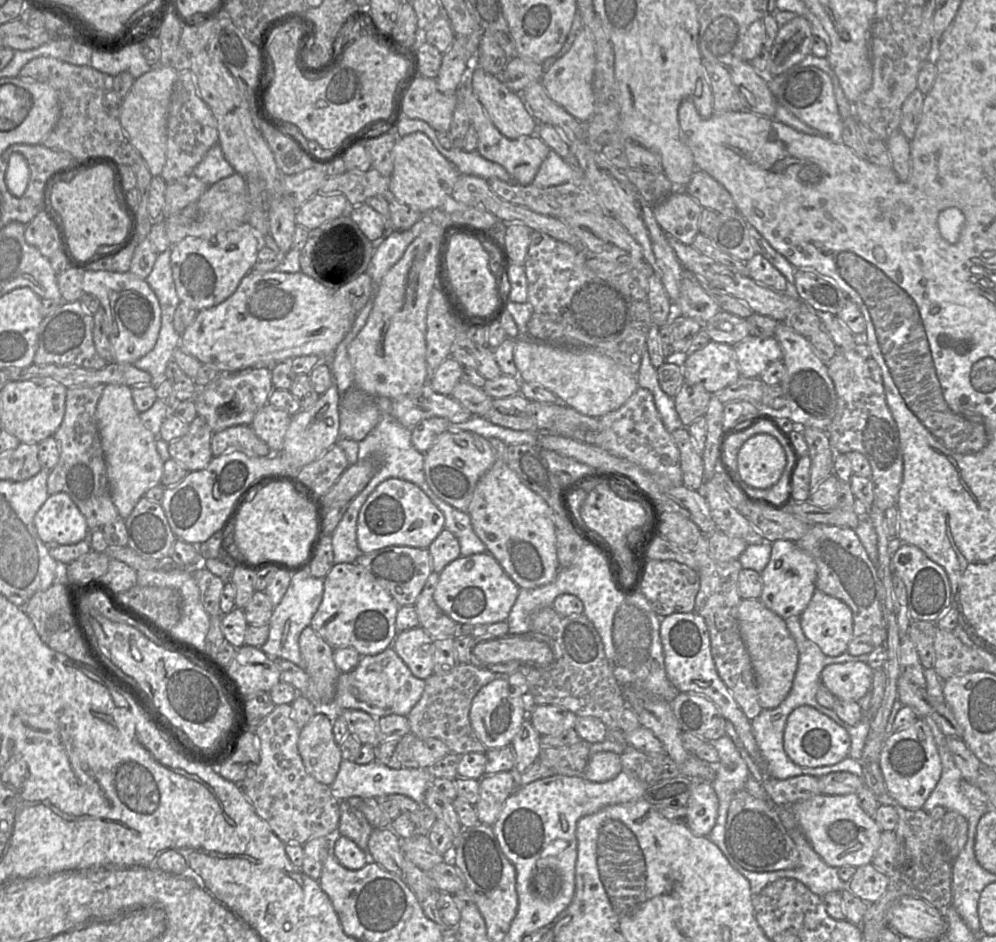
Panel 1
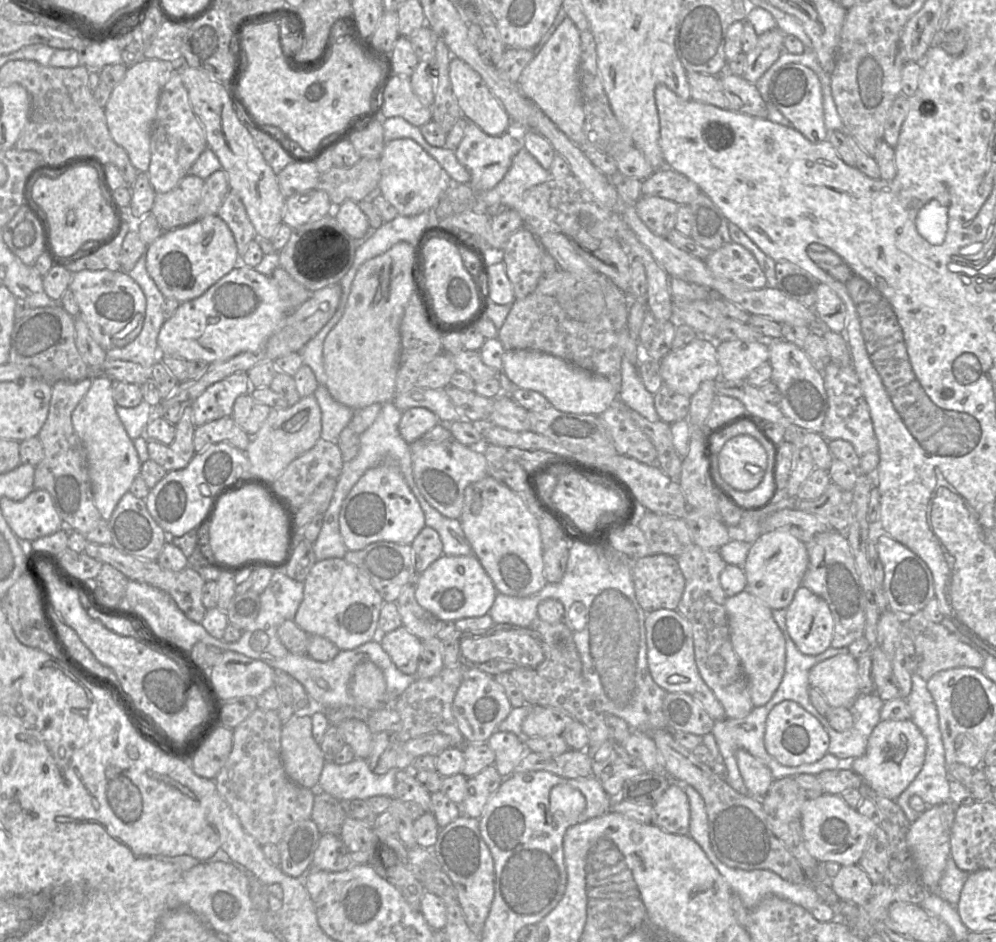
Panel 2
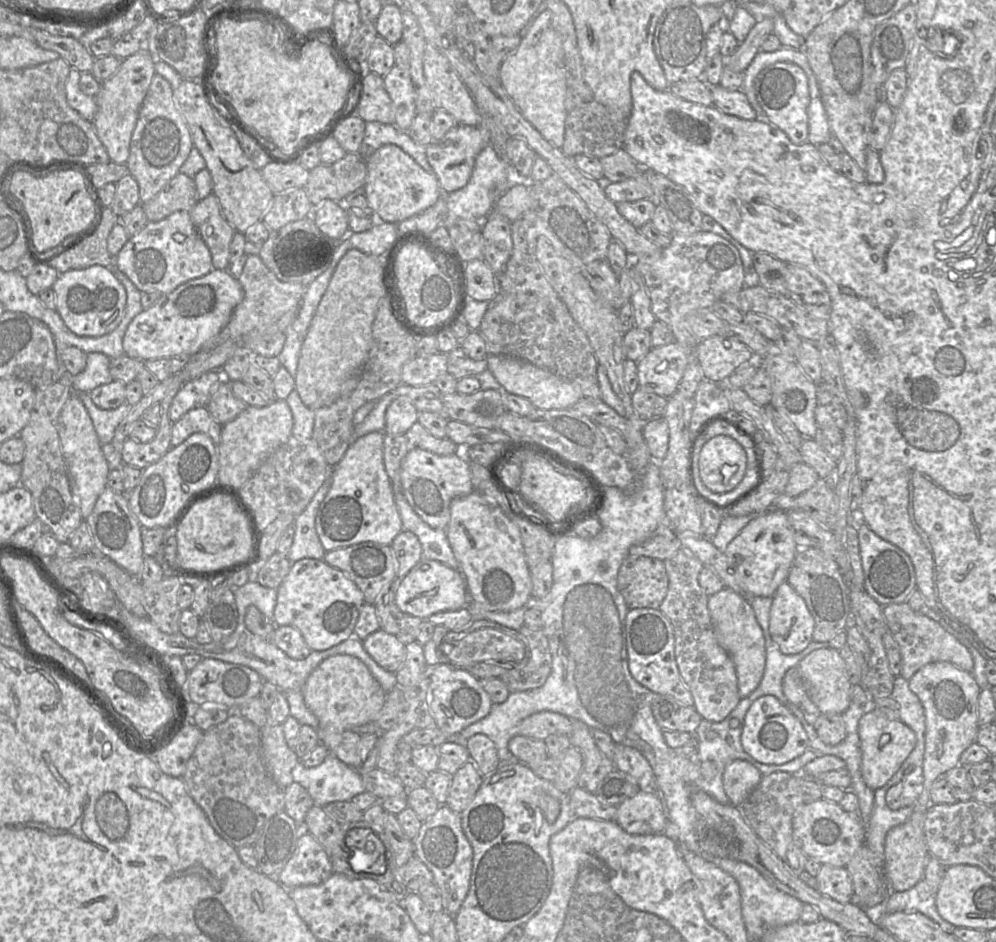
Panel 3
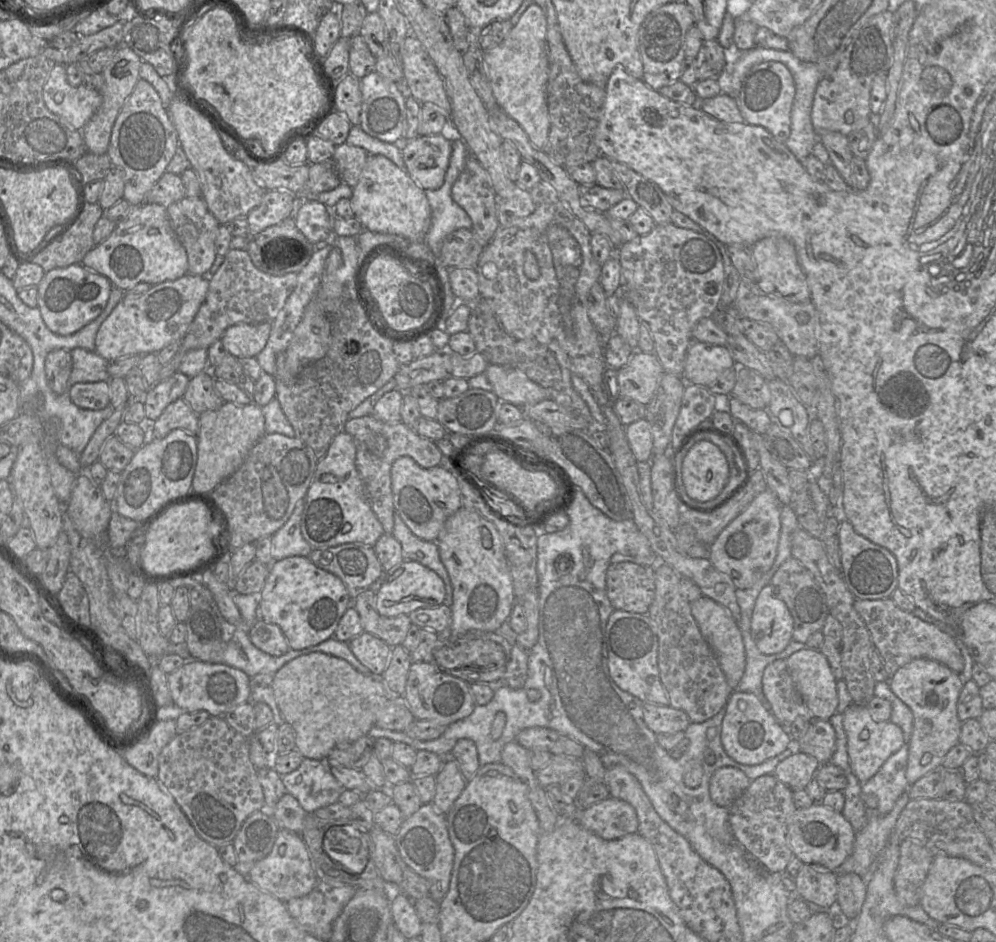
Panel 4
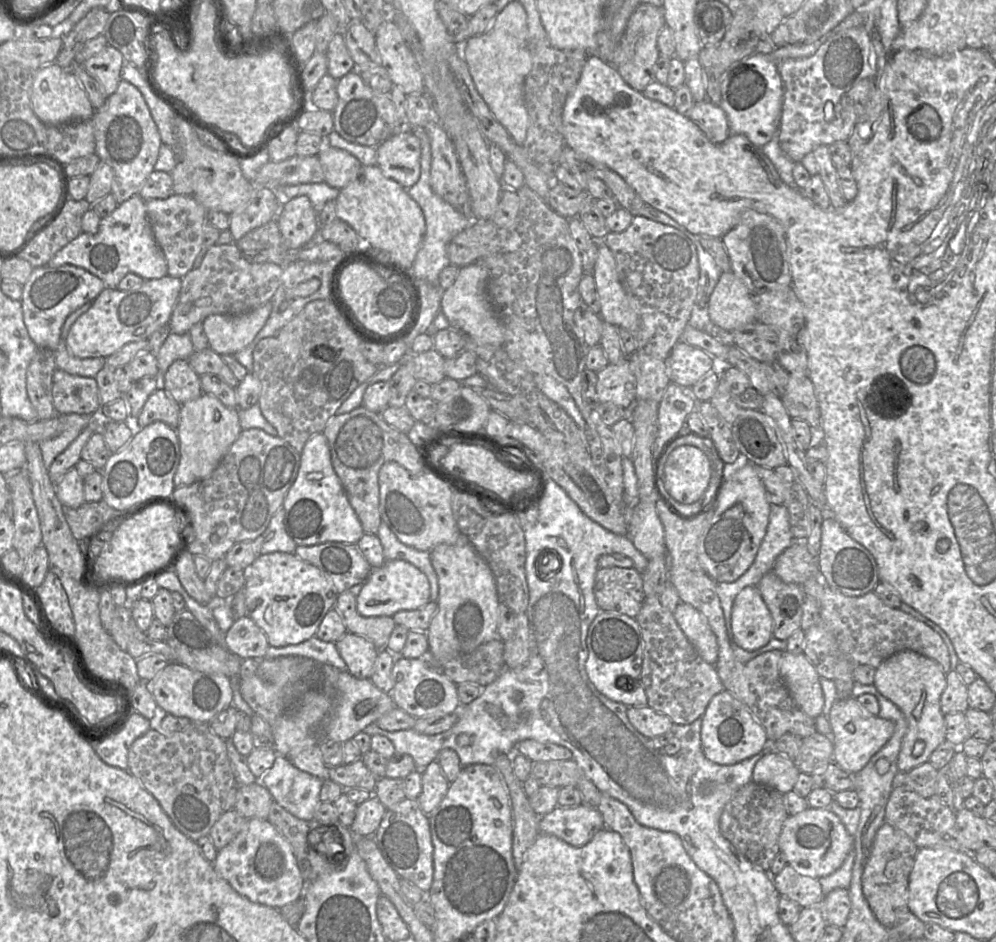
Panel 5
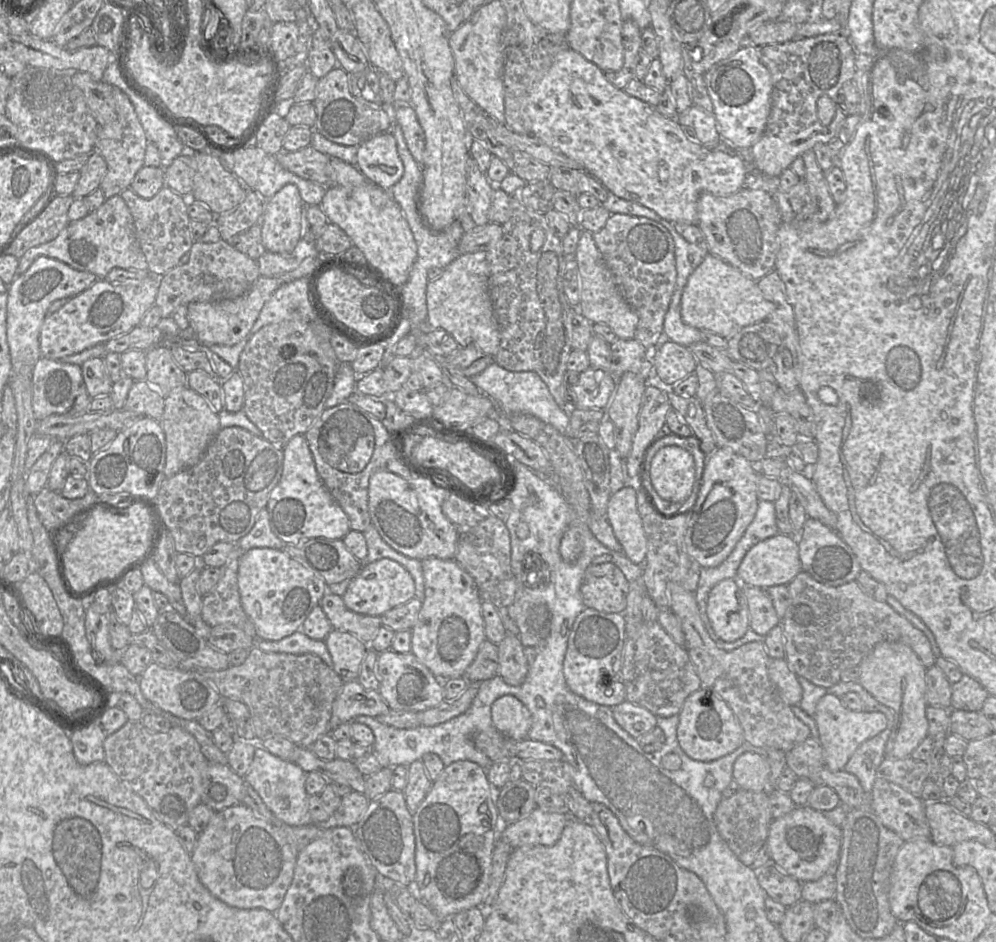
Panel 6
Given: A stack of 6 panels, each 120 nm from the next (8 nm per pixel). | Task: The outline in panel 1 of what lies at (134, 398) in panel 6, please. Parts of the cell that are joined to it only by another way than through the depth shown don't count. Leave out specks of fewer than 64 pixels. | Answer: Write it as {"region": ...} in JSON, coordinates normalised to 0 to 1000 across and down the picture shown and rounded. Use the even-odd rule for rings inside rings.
{"region":[[[250,451],[233,452],[215,459],[212,466],[212,479],[215,484],[237,478],[260,485],[275,482]]]}

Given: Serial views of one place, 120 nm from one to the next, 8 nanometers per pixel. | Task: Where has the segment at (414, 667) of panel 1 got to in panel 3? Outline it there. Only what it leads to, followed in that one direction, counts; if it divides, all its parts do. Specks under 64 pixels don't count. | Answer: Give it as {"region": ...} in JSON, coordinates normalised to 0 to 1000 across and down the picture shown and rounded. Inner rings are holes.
{"region":[[[380,669],[369,674],[363,683],[369,694],[391,713],[398,714],[406,704],[408,684],[394,673]]]}

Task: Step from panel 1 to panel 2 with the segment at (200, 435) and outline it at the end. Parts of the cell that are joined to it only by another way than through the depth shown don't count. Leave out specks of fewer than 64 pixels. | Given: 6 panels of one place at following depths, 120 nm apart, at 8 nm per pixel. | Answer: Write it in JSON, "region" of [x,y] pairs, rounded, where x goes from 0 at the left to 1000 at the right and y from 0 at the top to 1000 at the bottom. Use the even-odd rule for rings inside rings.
{"region":[[[190,430],[186,432],[183,445],[176,450],[176,465],[171,471],[155,467],[148,470],[150,487],[156,489],[169,501],[186,497],[198,481],[195,475],[197,451],[193,447]]]}

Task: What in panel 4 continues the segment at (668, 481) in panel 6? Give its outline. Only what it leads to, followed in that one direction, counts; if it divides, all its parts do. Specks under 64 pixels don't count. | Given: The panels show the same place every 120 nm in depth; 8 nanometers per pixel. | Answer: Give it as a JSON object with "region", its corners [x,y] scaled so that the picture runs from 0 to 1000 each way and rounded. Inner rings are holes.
{"region":[[[711,468],[693,472],[684,490],[690,527],[699,533],[718,530],[730,514],[732,494],[722,475]]]}

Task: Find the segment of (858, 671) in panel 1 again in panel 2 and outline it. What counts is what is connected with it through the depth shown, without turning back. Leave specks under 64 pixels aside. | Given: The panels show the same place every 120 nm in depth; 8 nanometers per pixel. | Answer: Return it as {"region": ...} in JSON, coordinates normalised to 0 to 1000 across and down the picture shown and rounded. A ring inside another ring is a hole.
{"region":[[[840,695],[819,705],[812,713],[814,730],[821,731],[833,751],[853,752],[863,738],[861,705],[854,695]]]}

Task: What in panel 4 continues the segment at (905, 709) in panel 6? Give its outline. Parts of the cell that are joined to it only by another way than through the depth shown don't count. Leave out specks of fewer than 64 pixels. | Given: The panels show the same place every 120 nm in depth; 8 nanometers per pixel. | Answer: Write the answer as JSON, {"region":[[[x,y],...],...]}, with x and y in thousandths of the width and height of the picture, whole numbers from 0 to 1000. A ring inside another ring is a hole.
{"region":[[[934,699],[917,700],[904,708],[891,724],[895,734],[913,751],[917,758],[917,775],[912,788],[910,816],[911,829],[916,832],[930,822],[944,816],[947,805],[952,797],[963,790],[966,765],[962,761],[961,747],[968,724],[962,714]]]}

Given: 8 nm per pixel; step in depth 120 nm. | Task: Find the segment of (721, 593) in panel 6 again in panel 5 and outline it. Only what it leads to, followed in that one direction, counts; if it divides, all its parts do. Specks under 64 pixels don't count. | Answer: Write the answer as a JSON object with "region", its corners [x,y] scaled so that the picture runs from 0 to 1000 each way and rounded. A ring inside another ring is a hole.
{"region":[[[749,623],[739,633],[734,671],[736,680],[748,690],[760,690],[776,677],[776,657],[760,623]]]}

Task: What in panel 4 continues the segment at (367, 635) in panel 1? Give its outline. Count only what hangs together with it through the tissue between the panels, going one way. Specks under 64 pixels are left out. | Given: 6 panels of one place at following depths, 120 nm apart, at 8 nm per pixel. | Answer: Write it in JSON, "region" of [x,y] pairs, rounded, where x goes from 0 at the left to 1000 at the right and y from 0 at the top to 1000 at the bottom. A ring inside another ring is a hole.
{"region":[[[303,590],[274,596],[261,631],[260,657],[280,665],[292,690],[307,689],[334,677],[345,651],[355,644],[340,613]]]}

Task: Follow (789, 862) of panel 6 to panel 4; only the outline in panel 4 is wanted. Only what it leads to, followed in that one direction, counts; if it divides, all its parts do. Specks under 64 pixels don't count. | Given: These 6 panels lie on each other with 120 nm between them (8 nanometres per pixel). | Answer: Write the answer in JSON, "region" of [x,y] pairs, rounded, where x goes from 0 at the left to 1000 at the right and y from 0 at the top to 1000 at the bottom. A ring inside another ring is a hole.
{"region":[[[817,852],[811,858],[800,859],[790,878],[789,891],[798,911],[806,917],[819,917],[821,923],[838,926],[855,906],[859,882],[844,862]]]}

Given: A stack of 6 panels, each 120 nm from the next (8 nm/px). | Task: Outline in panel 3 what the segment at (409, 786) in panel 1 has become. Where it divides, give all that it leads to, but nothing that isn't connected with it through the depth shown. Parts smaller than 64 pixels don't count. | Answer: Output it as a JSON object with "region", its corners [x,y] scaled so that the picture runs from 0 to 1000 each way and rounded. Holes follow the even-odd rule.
{"region":[[[333,800],[314,815],[304,815],[300,811],[295,817],[295,830],[301,832],[310,842],[315,856],[319,857],[325,857],[337,850],[351,850],[355,845],[367,841],[362,822]]]}

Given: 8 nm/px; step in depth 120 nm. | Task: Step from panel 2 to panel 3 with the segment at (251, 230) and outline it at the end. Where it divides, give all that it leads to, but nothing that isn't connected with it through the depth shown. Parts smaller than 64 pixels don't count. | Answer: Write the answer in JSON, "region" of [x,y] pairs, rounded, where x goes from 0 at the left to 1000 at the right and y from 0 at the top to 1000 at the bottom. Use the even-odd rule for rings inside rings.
{"region":[[[211,206],[190,223],[191,231],[211,265],[216,287],[227,287],[231,278],[230,262],[237,244],[226,232],[219,210]]]}

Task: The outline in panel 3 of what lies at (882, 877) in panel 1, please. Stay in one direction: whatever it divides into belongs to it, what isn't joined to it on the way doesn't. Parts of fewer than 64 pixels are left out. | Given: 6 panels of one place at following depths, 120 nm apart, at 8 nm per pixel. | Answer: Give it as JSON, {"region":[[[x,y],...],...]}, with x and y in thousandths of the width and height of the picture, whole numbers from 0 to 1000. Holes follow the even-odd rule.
{"region":[[[825,918],[819,929],[819,944],[843,959],[853,959],[856,938],[849,920]]]}

